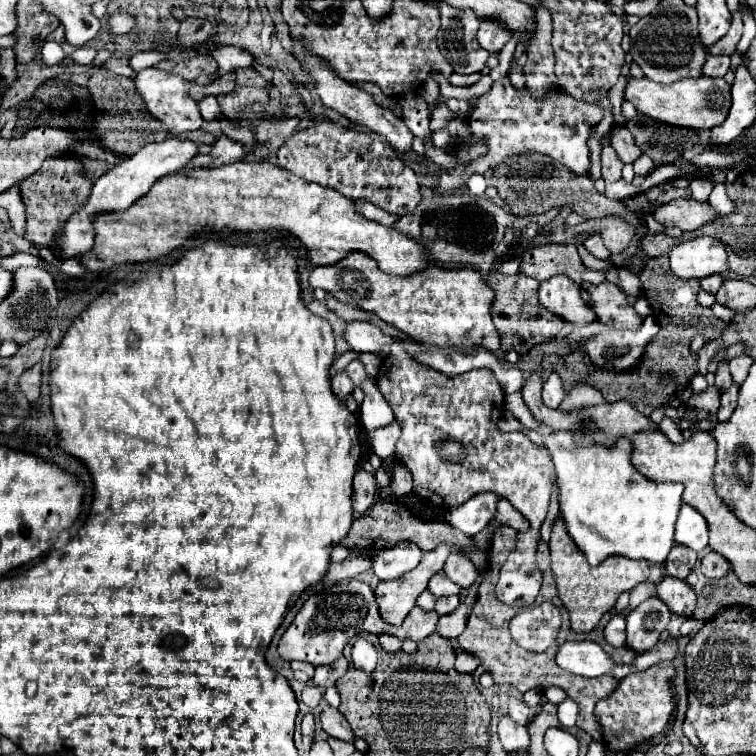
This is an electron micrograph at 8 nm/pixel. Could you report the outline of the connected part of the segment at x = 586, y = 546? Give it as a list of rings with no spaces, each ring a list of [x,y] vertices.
[[[573,432],[547,436],[547,448],[557,472],[559,514],[571,540],[591,566],[601,564],[609,556],[663,564],[673,548],[673,524],[683,504],[683,484],[653,482],[641,476],[629,460],[633,450],[629,440],[621,440],[611,448],[579,448],[573,440]]]

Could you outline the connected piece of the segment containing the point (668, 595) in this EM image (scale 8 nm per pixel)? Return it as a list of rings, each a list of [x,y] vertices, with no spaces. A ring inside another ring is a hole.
[[[665,576],[657,584],[657,598],[665,600],[669,610],[681,612],[681,616],[691,618],[695,612],[695,592],[687,582],[683,582],[679,578]]]

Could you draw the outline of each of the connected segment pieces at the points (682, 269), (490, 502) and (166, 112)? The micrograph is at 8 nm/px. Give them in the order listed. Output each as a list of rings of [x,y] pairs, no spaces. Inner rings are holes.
[[[709,236],[687,240],[669,252],[673,274],[681,280],[707,278],[729,272],[725,246]]]
[[[477,494],[471,496],[465,504],[461,506],[453,506],[447,508],[445,512],[445,522],[451,524],[453,528],[461,530],[467,536],[475,536],[477,532],[481,532],[483,528],[489,526],[491,518],[495,516],[495,506],[497,506],[499,496],[497,494]]]
[[[145,68],[145,70],[141,70],[141,72],[137,74],[135,86],[137,86],[139,94],[143,96],[143,100],[145,100],[145,104],[147,104],[147,110],[149,110],[157,120],[161,120],[171,134],[193,132],[193,130],[199,130],[199,128],[201,128],[203,118],[201,118],[201,114],[199,114],[199,106],[191,100],[189,92],[187,92],[187,82],[185,82],[181,76],[163,72],[163,70],[159,70],[159,68]]]

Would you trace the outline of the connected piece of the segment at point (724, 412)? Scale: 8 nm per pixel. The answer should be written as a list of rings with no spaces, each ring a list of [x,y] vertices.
[[[731,386],[727,392],[721,394],[721,406],[717,410],[717,422],[727,422],[729,416],[733,414],[735,406],[737,406],[737,392],[739,392],[739,386]]]

